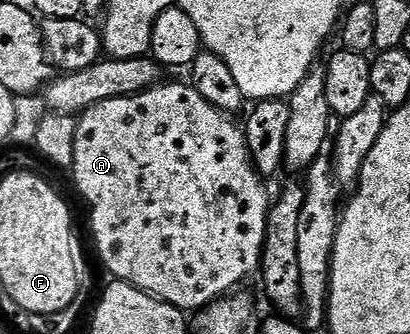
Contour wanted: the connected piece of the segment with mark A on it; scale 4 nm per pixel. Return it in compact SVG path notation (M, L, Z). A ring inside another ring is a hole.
M187 82L168 83L151 87L137 95L118 97L110 101L102 101L79 116L74 137L74 161L70 174L76 178L76 187L84 194L86 202L92 206L92 235L96 238L96 251L104 262L106 270L112 274L113 280L129 283L142 289L155 299L166 301L185 313L196 313L209 307L216 299L235 292L239 283L244 283L252 274L260 271L260 258L264 252L264 238L268 224L268 208L270 195L265 180L256 172L252 163L250 149L246 145L243 126L235 123L233 116L220 111L202 93L198 93Z

